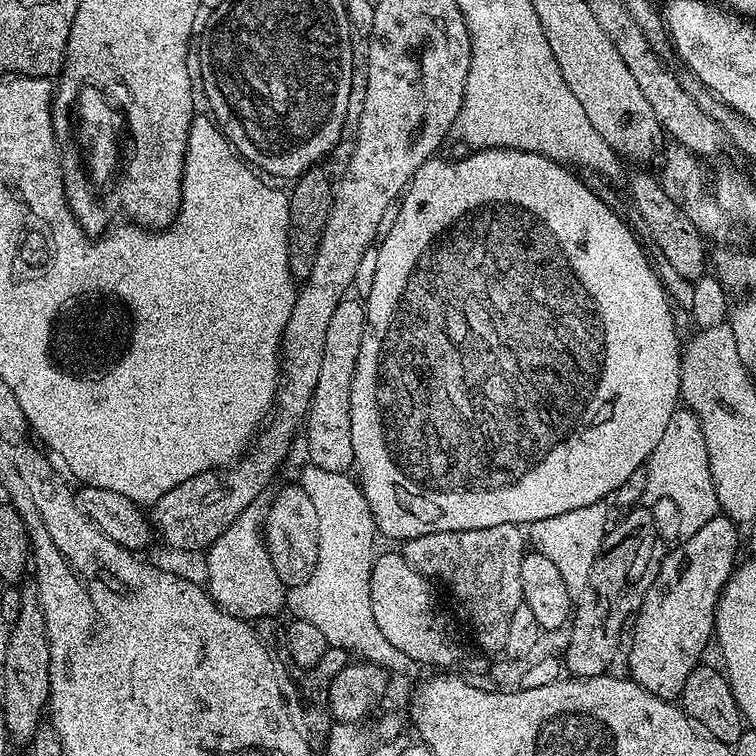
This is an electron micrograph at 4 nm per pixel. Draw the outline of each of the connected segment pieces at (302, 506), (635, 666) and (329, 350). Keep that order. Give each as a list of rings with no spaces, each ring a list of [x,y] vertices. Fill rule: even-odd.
[[[292,482],[273,498],[264,516],[262,543],[267,546],[270,562],[285,589],[296,588],[312,576],[318,562],[318,514],[299,483]]]
[[[718,514],[698,534],[683,537],[675,545],[676,548],[664,561],[659,561],[656,576],[638,615],[635,617],[636,629],[632,632],[632,649],[628,652],[628,668],[631,679],[635,680],[641,688],[659,696],[661,700],[671,701],[679,697],[681,690],[686,686],[686,678],[701,663],[704,651],[714,640],[716,626],[716,607],[720,601],[720,593],[724,590],[724,583],[732,576],[737,567],[736,547],[741,547],[742,536],[736,533],[737,525],[729,520],[727,515]]]
[[[345,298],[334,310],[330,326],[326,326],[326,346],[322,346],[322,370],[318,370],[318,386],[314,386],[308,414],[302,424],[302,436],[308,439],[308,457],[322,470],[348,472],[353,463],[350,451],[350,352],[348,340],[359,342],[364,336],[366,308],[359,299]]]

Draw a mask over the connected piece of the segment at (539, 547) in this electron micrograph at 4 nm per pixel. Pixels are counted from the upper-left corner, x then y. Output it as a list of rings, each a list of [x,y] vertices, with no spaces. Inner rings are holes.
[[[607,503],[582,506],[578,510],[570,510],[564,514],[554,514],[545,520],[533,520],[527,525],[526,536],[530,541],[531,551],[546,554],[554,566],[562,573],[562,580],[573,594],[583,592],[590,578],[590,570],[594,566],[605,543],[609,531]]]

